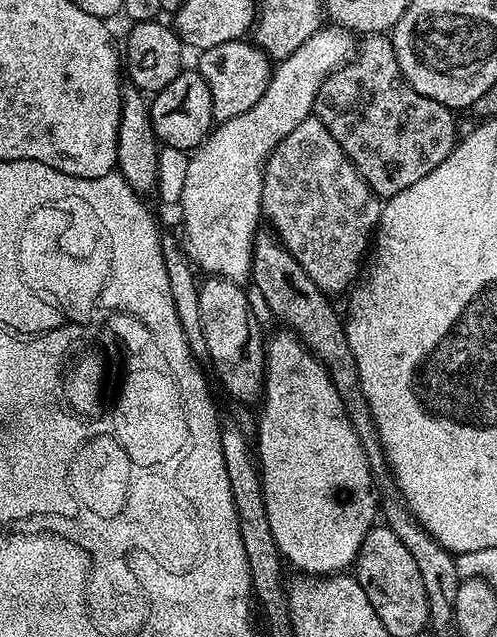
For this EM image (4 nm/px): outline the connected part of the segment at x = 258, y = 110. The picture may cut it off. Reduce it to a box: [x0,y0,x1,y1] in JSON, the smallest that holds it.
[180,25,357,285]

